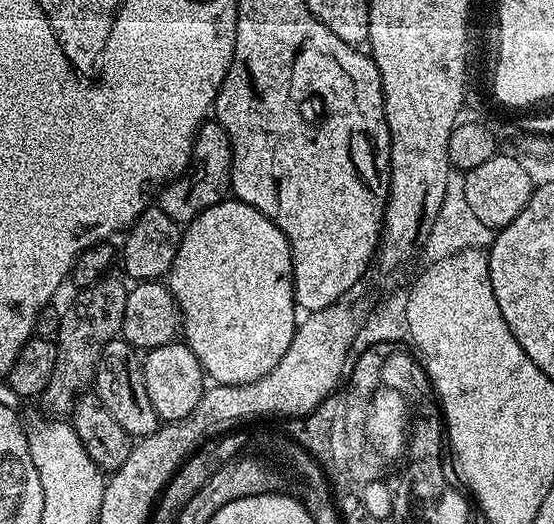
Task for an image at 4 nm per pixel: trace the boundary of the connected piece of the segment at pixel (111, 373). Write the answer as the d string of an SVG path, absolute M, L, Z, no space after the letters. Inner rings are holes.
M111 341L101 352L101 359L96 365L93 392L103 405L103 410L113 415L113 419L127 432L128 438L148 437L159 429L159 416L157 411L153 411L153 403L149 403L149 391L145 391L140 354L127 341Z

